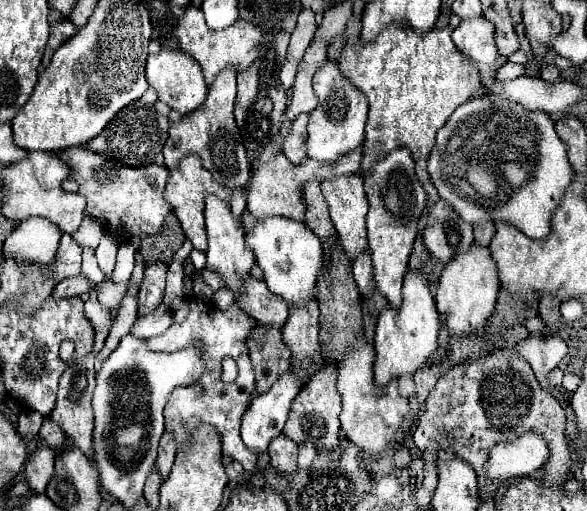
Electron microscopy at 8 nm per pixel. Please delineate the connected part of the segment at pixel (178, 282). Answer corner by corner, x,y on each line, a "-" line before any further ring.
185,240
183,246
175,252
175,258
167,268
167,288
165,288
163,304
171,310
177,310
181,306
181,302
185,300
185,294
183,294
183,262
187,260
191,250
193,250
191,242

